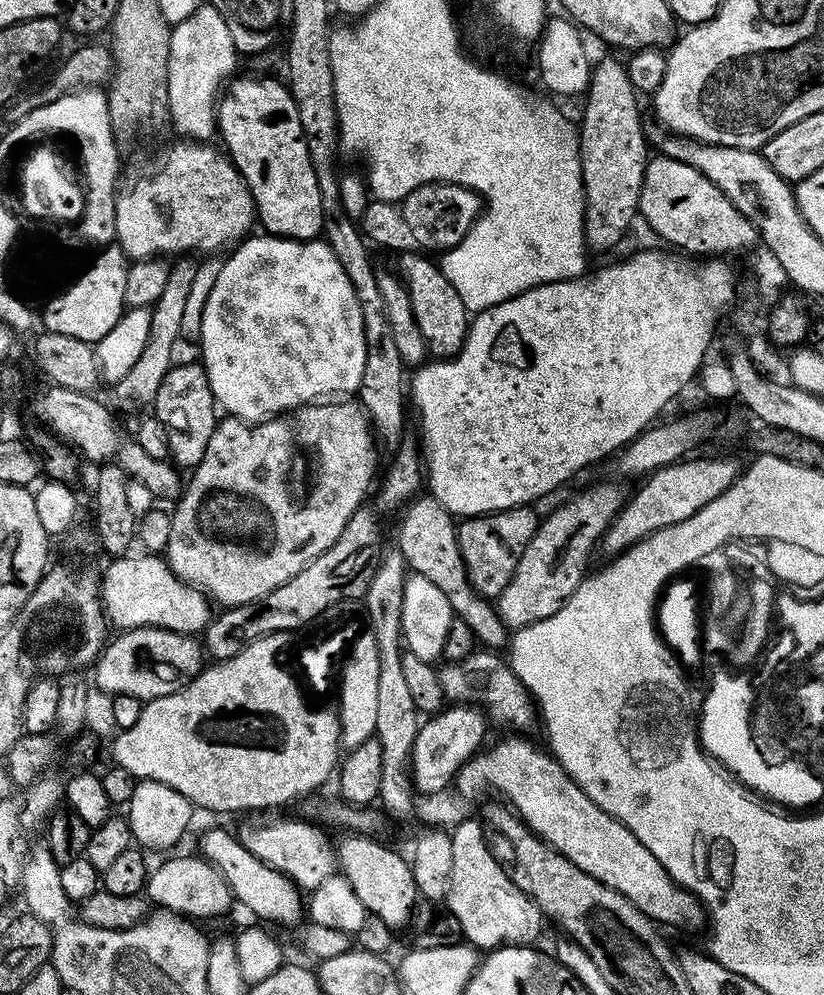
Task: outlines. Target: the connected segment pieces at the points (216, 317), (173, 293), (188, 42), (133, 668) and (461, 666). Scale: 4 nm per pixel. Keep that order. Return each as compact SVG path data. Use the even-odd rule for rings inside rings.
M249 235L243 242L235 245L236 253L221 263L218 282L214 282L214 290L210 290L210 298L206 298L206 310L202 314L202 330L198 347L204 351L202 363L208 371L210 390L214 394L217 405L224 408L229 417L245 422L271 420L294 408L332 398L335 392L359 393L362 374L366 370L366 334L362 322L362 306L358 302L358 294L354 294L354 286L342 268L342 262L334 254L334 250L323 239L288 240L284 236Z
M184 258L176 262L181 264L171 265L166 288L162 290L162 298L158 298L151 311L152 322L146 338L146 346L142 346L142 354L138 354L138 362L134 362L134 366L130 366L130 370L126 370L126 374L122 374L122 378L111 385L110 404L113 409L121 408L124 412L134 412L155 401L158 386L162 386L162 378L166 378L168 369L174 363L172 351L176 348L176 340L181 339L182 314L186 311L186 297L190 295L190 286L194 282L194 274L197 270L197 265L191 264L188 260L191 259Z
M211 2L201 3L200 8L198 10L194 10L194 14L190 14L190 18L186 18L186 22L178 22L176 25L174 25L172 29L172 37L170 38L170 70L168 71L168 115L170 117L171 127L176 127L177 130L180 131L182 135L184 135L181 137L187 138L192 142L211 141L211 136L214 136L214 133L218 128L216 123L218 97L221 95L226 81L233 75L231 72L236 68L236 59L238 59L238 53L236 47L234 46L234 38L230 38L230 26L226 26L226 18L222 18L220 11L218 11L217 8L211 4Z
M130 628L116 635L105 643L94 665L97 686L112 696L133 696L140 700L136 702L162 698L184 687L205 667L206 652L201 641L187 632L165 628Z
M477 650L466 658L445 663L439 669L440 685L445 697L469 706L479 706L493 725L508 728L512 734L528 734L538 724L536 701L528 692L528 687L514 674L507 659L504 660L492 650Z

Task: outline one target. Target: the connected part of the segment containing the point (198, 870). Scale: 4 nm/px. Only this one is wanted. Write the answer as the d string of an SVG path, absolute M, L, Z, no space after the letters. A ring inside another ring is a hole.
M196 854L195 856L171 856L169 855L167 858L164 858L169 858L169 860L162 861L157 868L155 865L151 869L146 889L147 899L151 903L153 900L156 906L159 906L161 909L177 913L185 918L195 918L197 921L208 920L211 916L220 916L228 907L233 906L234 899L230 885L227 884L227 880L223 877L222 873L208 860Z

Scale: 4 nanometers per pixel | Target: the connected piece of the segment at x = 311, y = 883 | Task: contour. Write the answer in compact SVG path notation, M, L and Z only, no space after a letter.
M302 820L260 824L257 828L242 829L238 832L238 839L250 854L288 876L297 888L311 890L322 886L326 878L335 876L338 872L338 857L333 841L328 841L329 833L323 827L312 824L306 824Z

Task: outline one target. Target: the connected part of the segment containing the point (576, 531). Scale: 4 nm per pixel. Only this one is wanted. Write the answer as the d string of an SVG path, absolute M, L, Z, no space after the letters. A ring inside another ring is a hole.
M596 484L541 519L536 536L530 538L526 550L522 550L522 558L518 558L512 581L494 600L495 610L509 630L542 622L562 610L564 603L586 578L592 551L597 551L604 533L625 503L626 493L618 485Z

